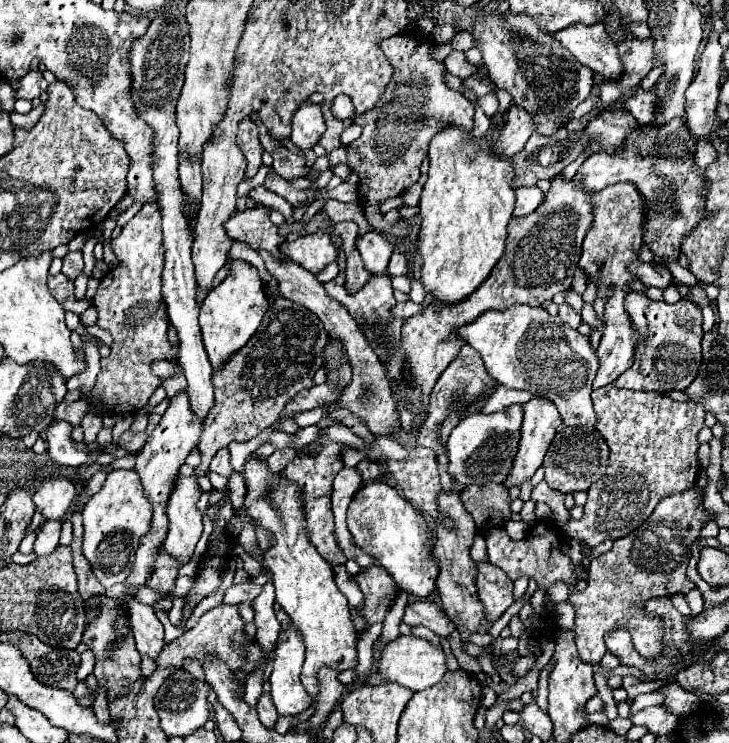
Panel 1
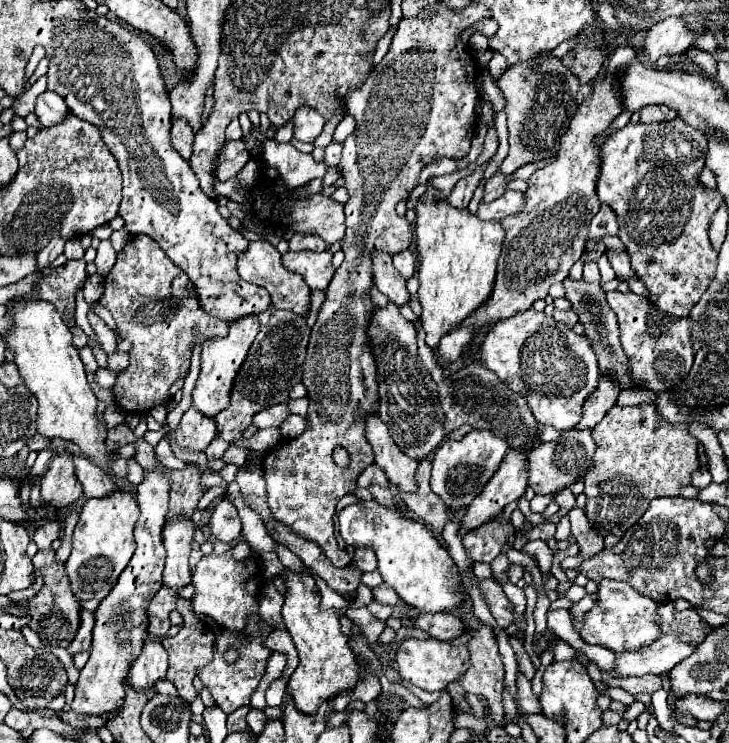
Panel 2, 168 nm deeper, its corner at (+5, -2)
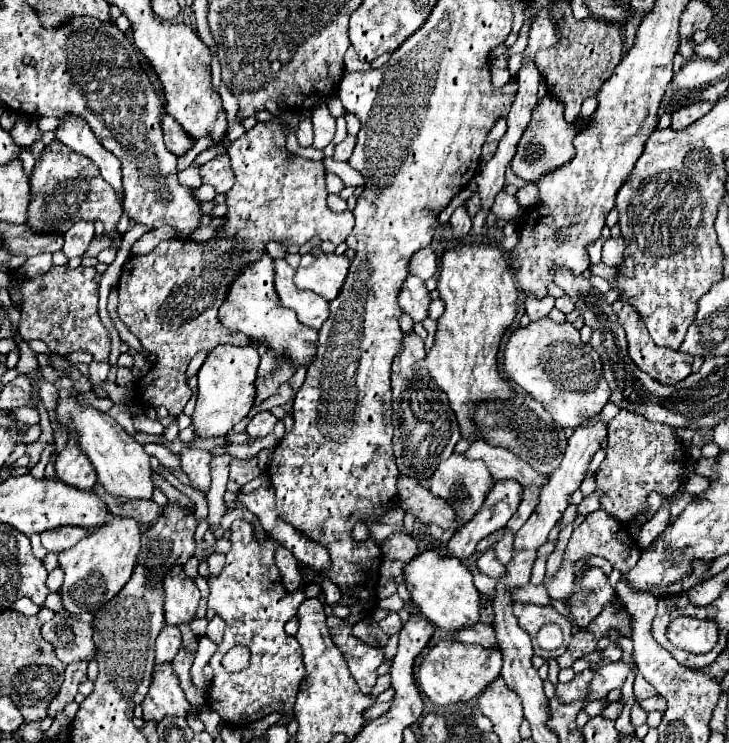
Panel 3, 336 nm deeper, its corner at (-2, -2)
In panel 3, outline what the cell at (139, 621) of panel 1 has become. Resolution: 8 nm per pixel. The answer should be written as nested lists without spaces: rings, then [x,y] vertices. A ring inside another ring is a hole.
[[[164,665],[164,669],[154,671],[152,689],[142,703],[144,721],[160,723],[164,717],[186,717],[188,713],[200,715],[202,707],[190,705],[184,697],[176,675],[172,673],[172,665]]]

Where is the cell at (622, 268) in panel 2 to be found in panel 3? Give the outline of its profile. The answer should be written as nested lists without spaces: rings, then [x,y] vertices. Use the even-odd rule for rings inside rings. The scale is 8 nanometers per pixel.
[[[614,237],[606,239],[604,241],[604,247],[602,247],[602,263],[612,265],[612,267],[618,265],[622,261],[624,247],[626,247],[626,243],[624,243],[622,237],[618,237],[618,239],[614,239]]]

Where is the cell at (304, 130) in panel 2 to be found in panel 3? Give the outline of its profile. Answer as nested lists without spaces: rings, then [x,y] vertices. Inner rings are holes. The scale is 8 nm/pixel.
[[[326,103],[316,105],[316,109],[312,113],[312,125],[314,125],[314,143],[312,143],[312,147],[314,149],[324,149],[336,133],[336,119],[330,115]]]

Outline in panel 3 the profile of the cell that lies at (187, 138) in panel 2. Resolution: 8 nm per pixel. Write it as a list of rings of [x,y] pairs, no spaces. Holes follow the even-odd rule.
[[[162,115],[162,131],[164,131],[166,149],[168,149],[170,153],[174,153],[176,157],[184,155],[184,153],[192,147],[190,137],[184,133],[184,129],[180,129],[180,125],[176,125],[174,117]]]

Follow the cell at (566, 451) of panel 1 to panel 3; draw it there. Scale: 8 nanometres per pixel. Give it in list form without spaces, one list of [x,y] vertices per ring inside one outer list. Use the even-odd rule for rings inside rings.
[[[486,441],[472,443],[464,455],[468,459],[482,459],[488,465],[488,471],[494,481],[514,479],[524,487],[530,487],[530,485],[540,487],[548,479],[548,477],[536,477],[536,473],[532,473],[532,469],[528,469],[528,465],[520,461],[520,457],[516,457],[514,453],[508,453],[502,447],[494,447]]]

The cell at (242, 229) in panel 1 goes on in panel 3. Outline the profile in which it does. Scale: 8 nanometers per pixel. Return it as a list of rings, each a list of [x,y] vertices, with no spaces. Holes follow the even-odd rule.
[[[276,259],[276,291],[284,307],[294,309],[298,315],[298,321],[306,327],[318,329],[328,319],[328,301],[316,293],[308,293],[302,289],[296,289],[294,285],[294,269],[284,261]]]

